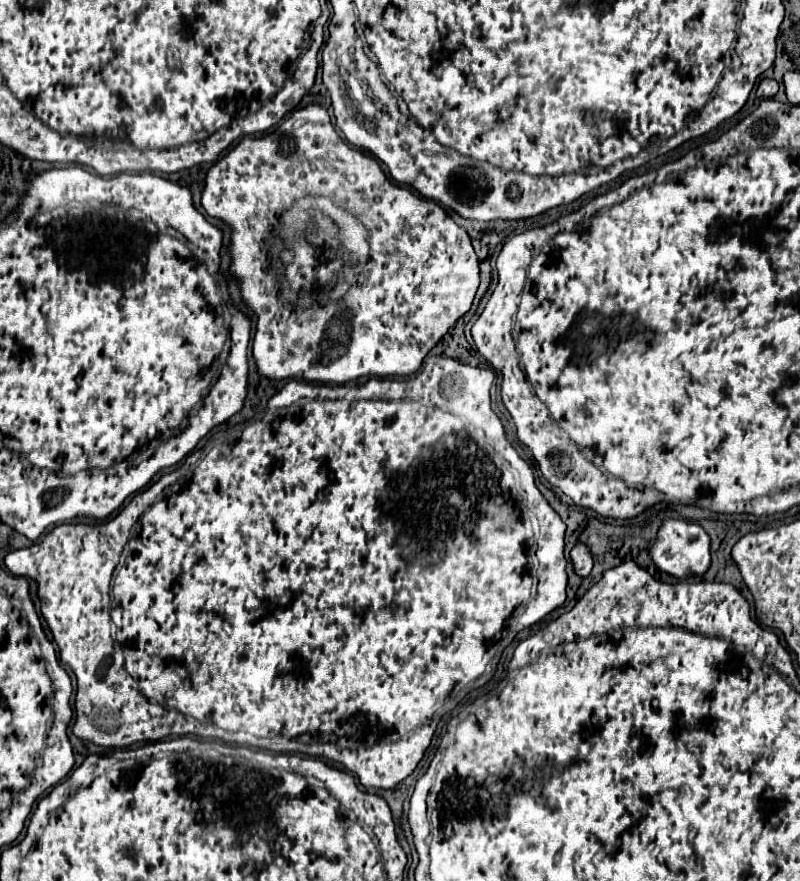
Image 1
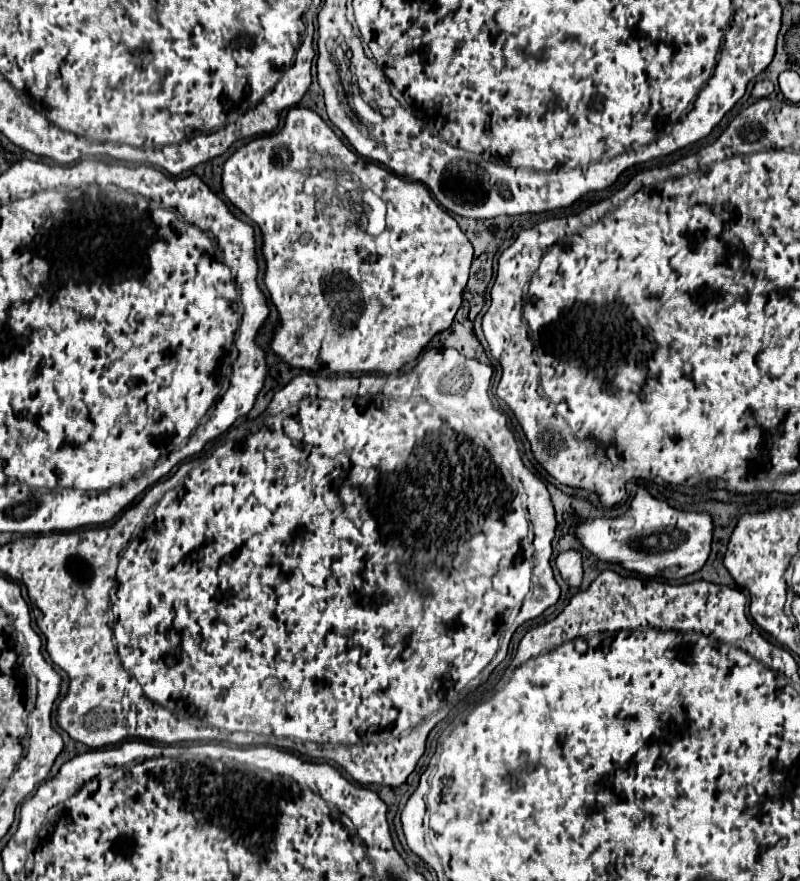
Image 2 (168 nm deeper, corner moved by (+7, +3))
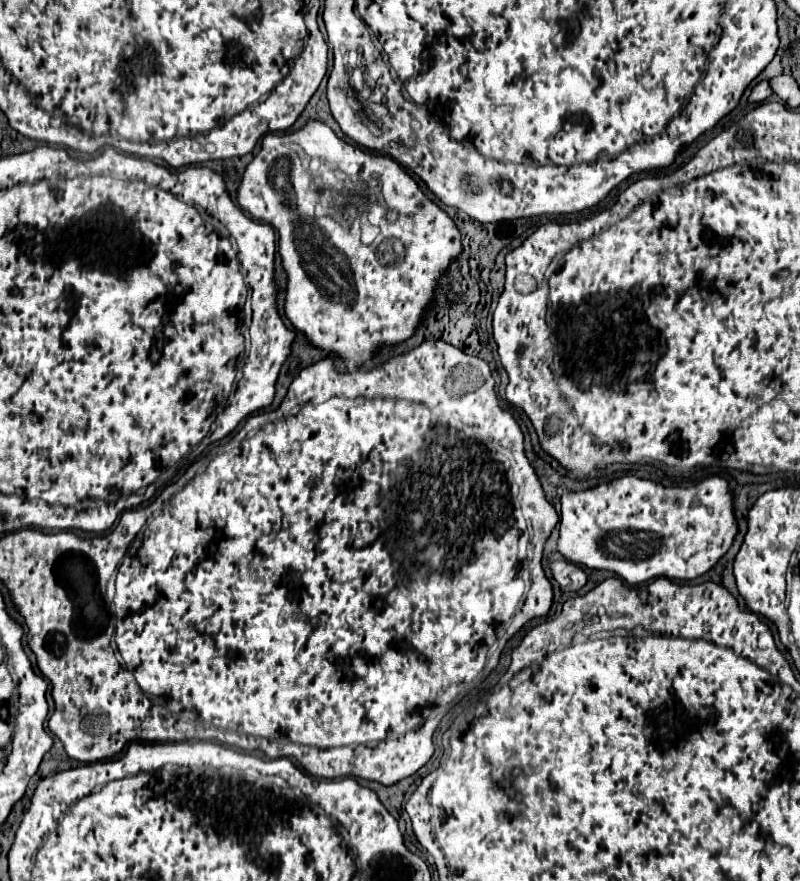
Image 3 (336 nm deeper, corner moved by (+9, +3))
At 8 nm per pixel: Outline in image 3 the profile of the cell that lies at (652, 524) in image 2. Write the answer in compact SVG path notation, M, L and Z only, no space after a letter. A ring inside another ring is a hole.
M632 473L598 484L586 490L568 490L560 496L560 536L556 550L572 564L584 564L594 570L610 570L630 584L642 584L652 578L694 580L706 574L730 550L738 522L734 514L734 492L722 476L710 476L688 488L666 488L652 480L636 478Z

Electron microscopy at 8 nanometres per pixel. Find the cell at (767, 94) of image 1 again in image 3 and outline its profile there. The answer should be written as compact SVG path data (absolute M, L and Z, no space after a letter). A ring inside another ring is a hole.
M760 82L760 84L756 84L756 86L752 88L748 100L750 100L752 104L762 104L764 100L768 100L768 96L772 96L770 84L768 84L768 82Z

